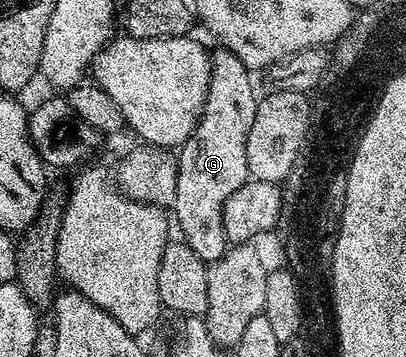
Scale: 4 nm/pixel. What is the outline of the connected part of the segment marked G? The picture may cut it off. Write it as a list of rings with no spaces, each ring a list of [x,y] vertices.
[[[222,47],[216,48],[216,53],[213,53],[213,60],[211,62],[211,78],[209,79],[209,87],[207,88],[207,98],[205,99],[205,107],[203,108],[203,114],[199,116],[199,122],[194,131],[189,135],[189,139],[177,153],[177,160],[179,162],[179,170],[177,171],[177,191],[175,192],[175,199],[173,202],[173,210],[175,209],[175,217],[173,213],[173,221],[179,224],[179,229],[182,240],[187,243],[188,247],[201,258],[203,262],[210,263],[221,259],[227,254],[229,248],[229,242],[226,237],[225,227],[222,225],[222,211],[225,207],[225,201],[229,198],[229,195],[237,191],[238,188],[248,182],[249,174],[247,172],[247,144],[249,143],[249,127],[253,127],[253,115],[255,114],[255,107],[257,104],[257,92],[251,86],[252,74],[241,63],[241,59],[237,59],[233,55],[233,51],[224,49]]]

